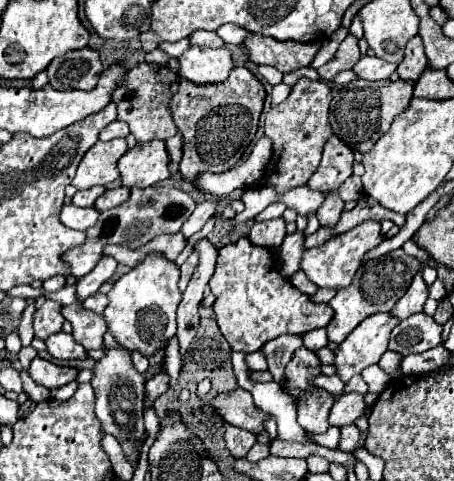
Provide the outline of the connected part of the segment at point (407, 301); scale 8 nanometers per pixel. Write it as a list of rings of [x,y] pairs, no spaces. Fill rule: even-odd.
[[[416,274],[416,278],[412,280],[412,284],[410,284],[410,288],[406,290],[406,294],[396,302],[396,306],[394,306],[394,310],[390,312],[394,318],[408,318],[408,316],[412,316],[412,314],[416,314],[416,312],[422,312],[422,308],[424,308],[424,302],[426,302],[426,298],[428,298],[428,286],[426,286],[426,282],[422,280],[422,276],[420,274]]]

